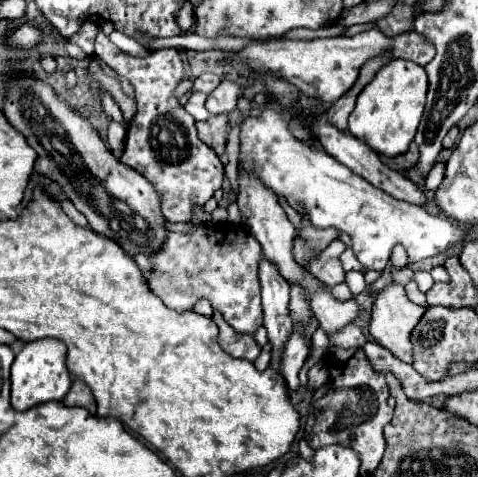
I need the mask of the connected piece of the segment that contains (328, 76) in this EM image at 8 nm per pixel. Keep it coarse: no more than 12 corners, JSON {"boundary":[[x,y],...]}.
{"boundary":[[377,28],[315,40],[251,42],[235,62],[273,72],[323,106],[373,56],[393,50],[425,66],[417,32]]}

